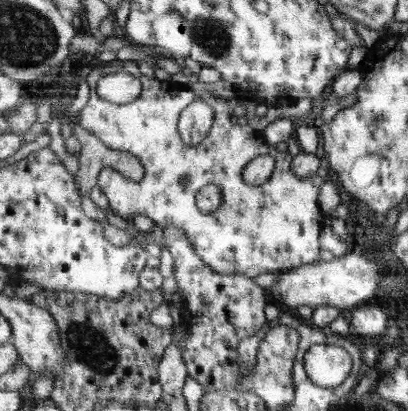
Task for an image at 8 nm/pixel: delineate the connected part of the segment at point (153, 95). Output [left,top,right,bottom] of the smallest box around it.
[78,57,327,280]

